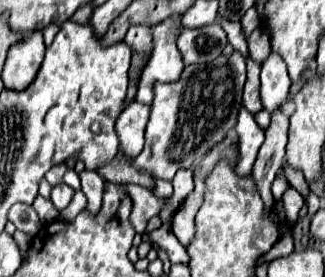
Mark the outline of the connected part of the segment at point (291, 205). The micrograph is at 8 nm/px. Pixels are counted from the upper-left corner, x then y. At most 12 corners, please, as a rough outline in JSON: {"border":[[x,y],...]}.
{"border":[[290,185],[282,195],[288,223],[294,225],[304,205],[302,195]]}

